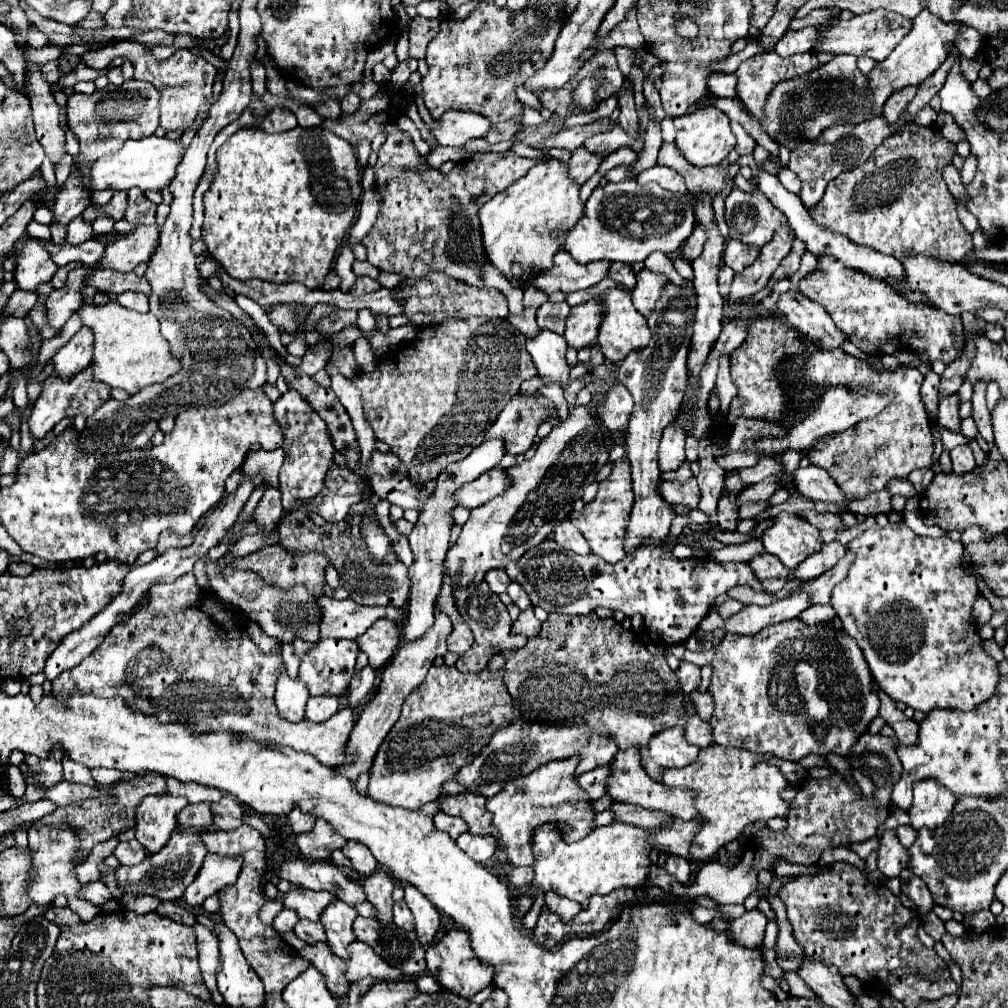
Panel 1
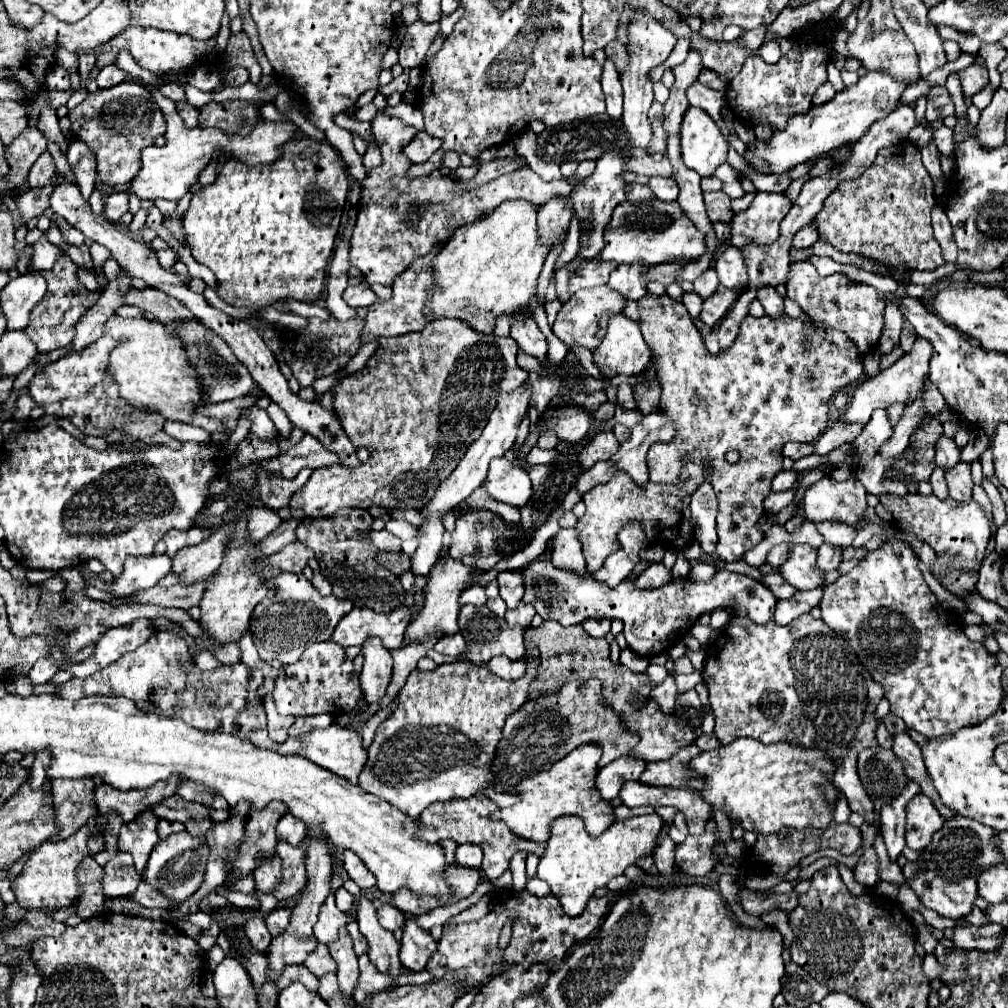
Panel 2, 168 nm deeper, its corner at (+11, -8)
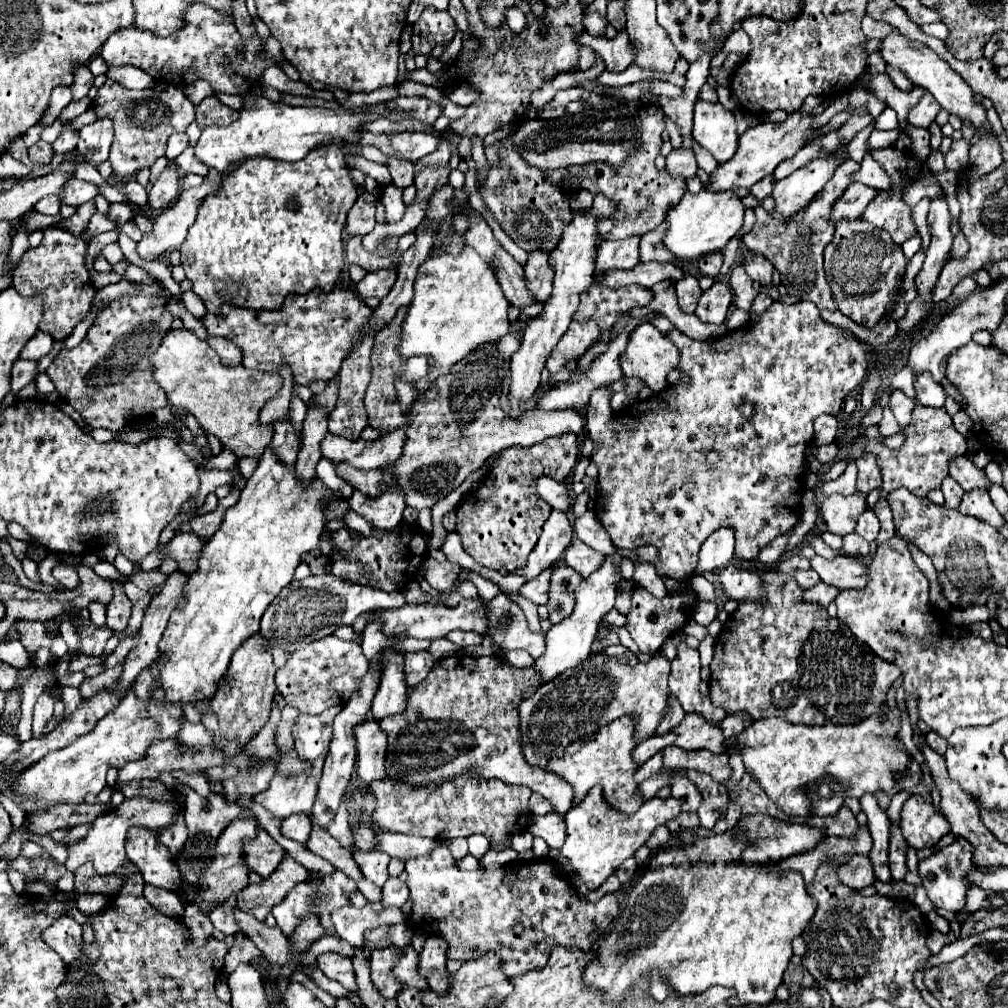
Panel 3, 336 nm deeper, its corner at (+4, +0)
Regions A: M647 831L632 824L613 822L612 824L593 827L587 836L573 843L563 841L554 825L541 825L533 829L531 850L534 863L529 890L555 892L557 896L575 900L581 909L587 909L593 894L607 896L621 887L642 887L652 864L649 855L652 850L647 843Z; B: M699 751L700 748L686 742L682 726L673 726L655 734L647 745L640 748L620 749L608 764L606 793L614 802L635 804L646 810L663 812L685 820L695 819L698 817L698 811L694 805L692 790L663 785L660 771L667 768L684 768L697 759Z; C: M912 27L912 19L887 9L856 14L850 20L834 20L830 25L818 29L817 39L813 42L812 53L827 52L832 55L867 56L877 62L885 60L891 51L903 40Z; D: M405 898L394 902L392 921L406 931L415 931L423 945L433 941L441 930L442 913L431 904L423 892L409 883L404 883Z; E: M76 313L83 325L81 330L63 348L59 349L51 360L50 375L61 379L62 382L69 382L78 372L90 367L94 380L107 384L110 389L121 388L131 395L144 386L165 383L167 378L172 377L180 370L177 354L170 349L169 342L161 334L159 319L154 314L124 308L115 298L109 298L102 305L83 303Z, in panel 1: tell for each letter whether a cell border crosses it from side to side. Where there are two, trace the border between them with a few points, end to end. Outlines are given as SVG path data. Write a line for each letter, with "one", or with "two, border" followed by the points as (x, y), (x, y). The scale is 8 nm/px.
A: one
B: two, border (638, 748), (639, 760), (644, 771), (656, 781), (661, 782)
C: one
D: two, border (404, 900), (413, 918), (414, 930)
E: two, border (83, 326), (92, 333), (90, 366)

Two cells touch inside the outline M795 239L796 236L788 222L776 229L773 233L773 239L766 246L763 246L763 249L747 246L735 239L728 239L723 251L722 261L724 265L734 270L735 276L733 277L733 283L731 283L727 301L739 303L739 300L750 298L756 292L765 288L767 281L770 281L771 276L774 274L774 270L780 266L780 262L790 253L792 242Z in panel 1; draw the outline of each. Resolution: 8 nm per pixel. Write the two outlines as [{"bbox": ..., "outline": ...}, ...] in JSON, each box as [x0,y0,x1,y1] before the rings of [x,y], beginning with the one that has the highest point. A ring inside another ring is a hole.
[{"bbox":[727,222,796,303],"outline":[[[788,222],[778,227],[773,233],[773,239],[760,249],[759,257],[753,264],[747,266],[742,272],[735,273],[727,301],[739,303],[739,300],[750,298],[765,288],[774,270],[790,253],[795,239],[796,236]]]},{"bbox":[722,239,759,273],"outline":[[[728,239],[723,251],[722,261],[735,273],[742,272],[759,257],[759,251],[758,247],[747,246],[738,240]]]}]

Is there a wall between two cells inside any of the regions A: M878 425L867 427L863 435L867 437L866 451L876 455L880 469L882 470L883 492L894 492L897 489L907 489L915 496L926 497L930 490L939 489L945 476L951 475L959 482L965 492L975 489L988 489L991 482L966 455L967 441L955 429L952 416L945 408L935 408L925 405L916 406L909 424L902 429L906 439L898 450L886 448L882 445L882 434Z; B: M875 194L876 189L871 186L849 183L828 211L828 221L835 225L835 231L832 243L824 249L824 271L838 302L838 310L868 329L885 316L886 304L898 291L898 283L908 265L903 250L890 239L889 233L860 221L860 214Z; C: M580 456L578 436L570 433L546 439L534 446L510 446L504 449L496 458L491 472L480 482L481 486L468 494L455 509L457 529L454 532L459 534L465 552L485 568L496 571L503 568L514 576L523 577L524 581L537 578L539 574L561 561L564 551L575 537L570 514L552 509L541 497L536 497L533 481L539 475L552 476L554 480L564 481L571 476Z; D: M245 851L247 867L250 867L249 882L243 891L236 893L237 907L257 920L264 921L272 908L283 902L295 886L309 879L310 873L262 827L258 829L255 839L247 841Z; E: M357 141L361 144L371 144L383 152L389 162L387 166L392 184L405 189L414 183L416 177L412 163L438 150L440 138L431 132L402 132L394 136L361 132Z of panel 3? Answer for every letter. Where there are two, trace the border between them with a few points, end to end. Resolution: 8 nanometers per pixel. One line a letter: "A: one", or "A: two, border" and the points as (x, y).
A: two, border (965, 455), (959, 454), (949, 462), (947, 467), (948, 474)
B: two, border (859, 219), (844, 219), (835, 225)
C: two, border (552, 509), (542, 524), (538, 539), (527, 555), (526, 561), (509, 572)
D: two, border (284, 851), (274, 871), (266, 877), (250, 871)
E: two, border (386, 155), (394, 155), (411, 163)

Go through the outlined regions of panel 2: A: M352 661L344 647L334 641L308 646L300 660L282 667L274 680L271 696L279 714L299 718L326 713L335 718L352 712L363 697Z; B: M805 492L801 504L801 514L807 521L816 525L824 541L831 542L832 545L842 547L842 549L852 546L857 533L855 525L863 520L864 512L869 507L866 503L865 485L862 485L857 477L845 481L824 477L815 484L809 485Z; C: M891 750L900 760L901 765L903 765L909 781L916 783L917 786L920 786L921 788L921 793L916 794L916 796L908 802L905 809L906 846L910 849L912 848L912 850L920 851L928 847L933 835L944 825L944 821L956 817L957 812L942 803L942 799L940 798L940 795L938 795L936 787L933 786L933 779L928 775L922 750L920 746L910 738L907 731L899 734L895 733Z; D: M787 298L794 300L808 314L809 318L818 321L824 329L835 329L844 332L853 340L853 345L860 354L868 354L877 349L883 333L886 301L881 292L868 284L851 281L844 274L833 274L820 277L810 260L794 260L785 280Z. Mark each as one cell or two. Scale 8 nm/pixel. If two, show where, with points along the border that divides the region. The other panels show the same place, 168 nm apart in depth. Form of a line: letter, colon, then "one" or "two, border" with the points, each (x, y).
A: one
B: two, border (816, 525), (820, 521), (825, 520), (840, 521), (845, 524), (854, 525)
C: two, border (920, 793), (924, 793), (931, 800), (945, 820)
D: one

